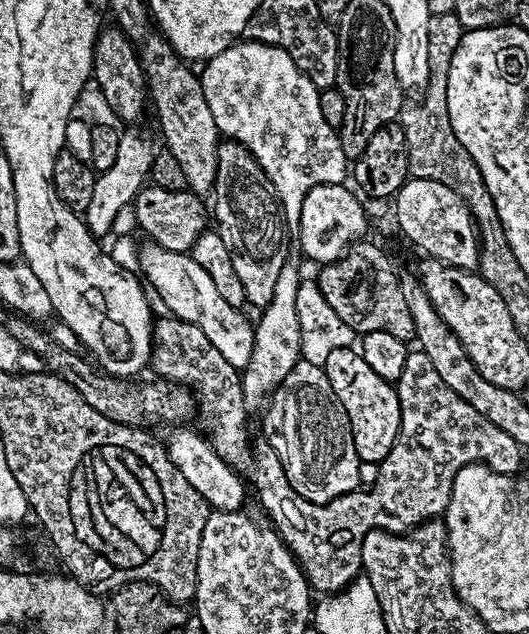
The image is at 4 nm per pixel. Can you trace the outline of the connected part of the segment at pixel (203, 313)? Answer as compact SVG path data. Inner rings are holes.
M147 244L144 250L142 247L138 256L139 270L146 285L159 293L160 300L171 309L168 311L174 317L201 328L201 332L205 332L205 336L212 342L213 348L217 348L217 352L221 352L221 356L229 360L234 370L246 370L253 356L255 326L252 319L250 322L242 314L244 311L240 307L229 304L221 297L221 292L217 292L209 272L205 272L205 268L201 268L201 264L197 264L197 260L193 260L190 253L174 254L154 244Z

